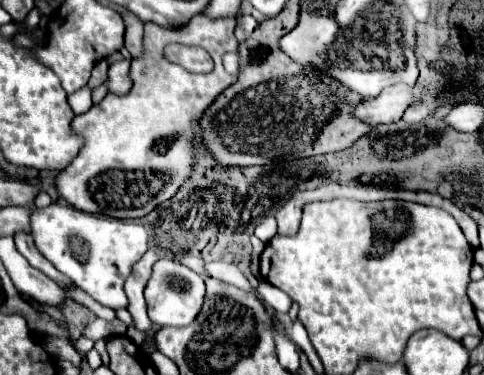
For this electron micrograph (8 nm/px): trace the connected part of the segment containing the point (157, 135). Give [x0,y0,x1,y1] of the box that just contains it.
[54,16,238,218]

